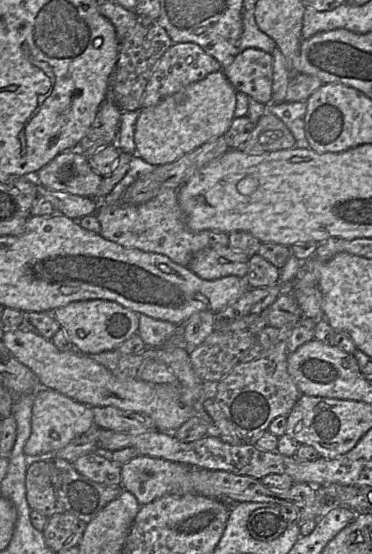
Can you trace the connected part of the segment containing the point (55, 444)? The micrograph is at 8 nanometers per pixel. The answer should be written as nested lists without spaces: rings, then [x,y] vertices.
[[[41,387],[34,395],[31,434],[24,453],[30,459],[44,458],[65,447],[72,439],[94,428],[92,407],[78,402],[58,391]]]

